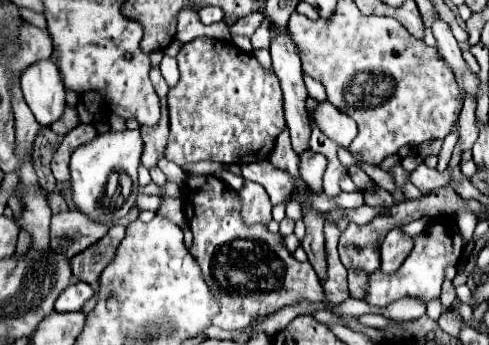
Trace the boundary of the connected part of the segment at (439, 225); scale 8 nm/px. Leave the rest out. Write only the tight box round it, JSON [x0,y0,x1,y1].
[366,216,464,306]

